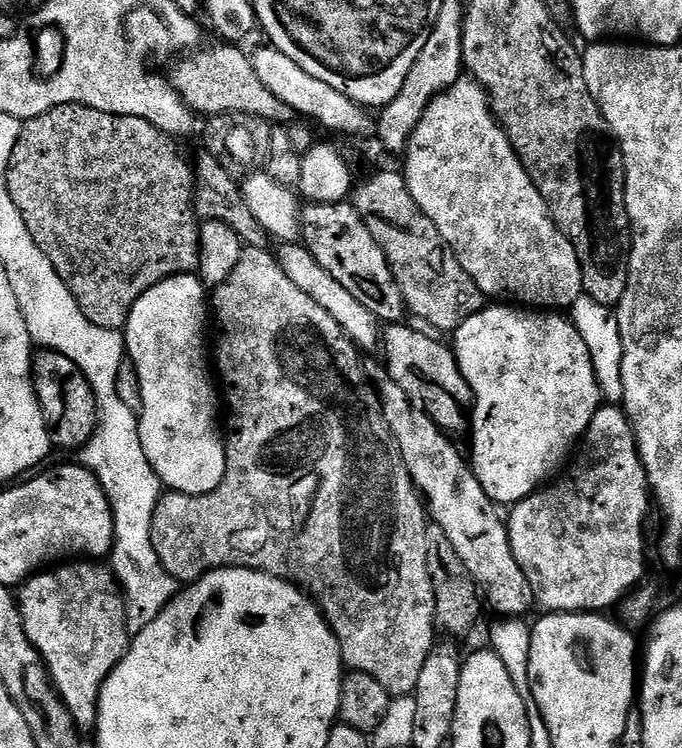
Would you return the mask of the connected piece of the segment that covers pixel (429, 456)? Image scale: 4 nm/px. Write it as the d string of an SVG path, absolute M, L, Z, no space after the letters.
M383 363L371 364L366 368L368 379L372 381L375 389L380 394L382 404L382 414L386 418L386 426L390 426L390 434L395 438L398 450L402 454L402 462L406 462L406 470L414 482L416 491L423 497L424 506L431 523L442 526L446 530L446 538L454 545L454 550L458 550L458 555L462 562L466 562L466 570L474 578L476 587L482 593L482 600L497 613L500 618L524 618L528 611L533 611L534 601L532 591L526 582L526 574L522 574L522 566L514 558L514 550L510 546L508 537L508 526L503 515L499 516L497 505L492 503L492 499L482 490L478 478L472 473L471 463L452 445L453 437L443 431L431 420L426 413L413 402L388 376L388 369Z

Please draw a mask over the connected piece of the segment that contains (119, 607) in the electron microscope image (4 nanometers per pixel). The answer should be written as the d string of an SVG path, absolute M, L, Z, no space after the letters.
M72 562L67 566L41 570L25 580L18 592L20 616L24 620L26 634L32 645L40 651L40 657L48 666L48 674L52 677L56 693L70 710L80 730L95 729L102 686L114 670L114 666L118 666L118 662L128 651L130 643L125 620L124 593L112 568L108 566L103 568L100 564L103 563Z

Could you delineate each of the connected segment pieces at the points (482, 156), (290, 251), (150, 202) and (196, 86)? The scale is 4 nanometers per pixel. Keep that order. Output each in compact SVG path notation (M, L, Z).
M461 78L433 98L409 138L402 159L404 181L420 212L438 226L438 234L485 297L505 296L505 301L520 306L543 306L548 310L571 309L584 290L578 254L552 220L542 194L538 194L522 166L504 127L496 121L488 94L478 81Z
M281 243L277 248L280 249L275 249L274 255L282 270L286 270L286 278L290 278L290 282L294 282L298 290L303 290L307 296L314 298L314 302L318 302L318 306L322 306L322 310L326 310L330 318L334 318L334 322L342 326L342 330L356 343L357 348L368 353L381 347L382 328L376 317L370 310L366 310L366 306L362 306L362 302L358 302L358 298L354 298L354 294L350 294L350 290L346 290L346 286L342 286L342 282L338 282L338 278L332 277L318 263L318 258L314 258L314 254L310 254L303 243Z
M80 104L60 105L48 113L32 120L23 121L18 146L14 146L14 154L10 154L8 167L8 189L10 198L14 198L14 206L22 213L22 222L26 222L26 230L38 242L38 250L50 258L50 266L66 282L70 294L78 302L82 314L94 322L94 326L123 329L128 323L128 315L133 306L154 285L170 279L172 276L192 274L200 267L200 225L196 215L196 177L190 160L180 153L175 139L162 130L156 129L150 122L138 117L124 117L118 114L106 114L100 110L87 108Z
M220 42L213 48L201 47L185 55L180 65L170 73L173 87L180 93L185 104L196 114L224 116L236 112L237 117L256 116L272 126L287 126L293 123L294 111L282 102L259 81L249 53L232 42Z

